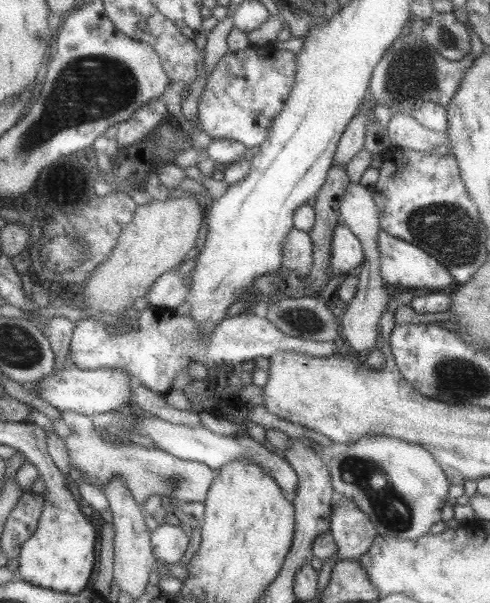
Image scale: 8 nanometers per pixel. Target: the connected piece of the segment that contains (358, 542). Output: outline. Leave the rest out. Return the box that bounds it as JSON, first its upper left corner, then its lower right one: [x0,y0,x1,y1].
[329,497,378,560]

